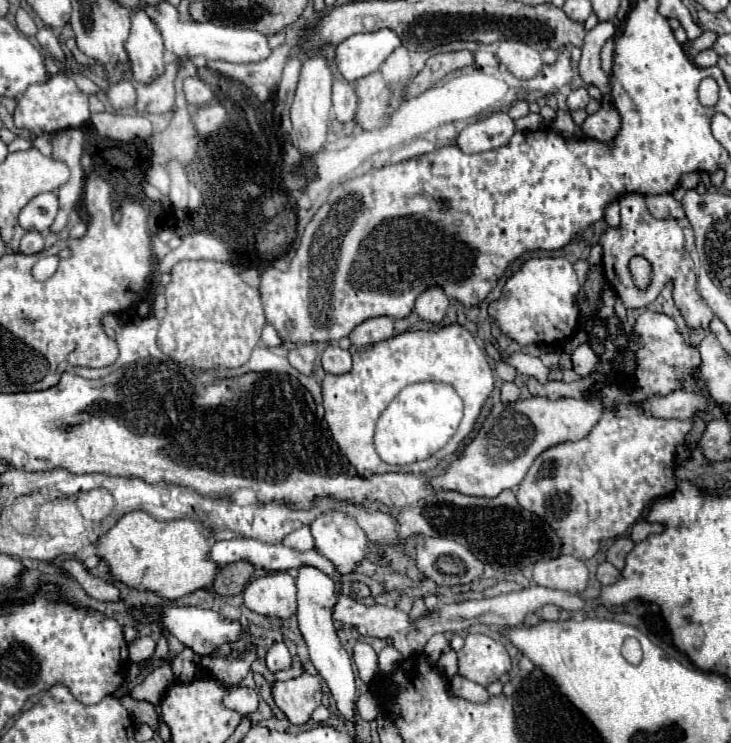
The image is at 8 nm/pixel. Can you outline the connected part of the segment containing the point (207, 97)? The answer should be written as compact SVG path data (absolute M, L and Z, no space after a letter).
M197 76L195 78L185 78L183 90L185 90L187 102L193 104L193 106L203 106L203 104L207 104L207 102L211 102L215 98L209 84L199 80Z

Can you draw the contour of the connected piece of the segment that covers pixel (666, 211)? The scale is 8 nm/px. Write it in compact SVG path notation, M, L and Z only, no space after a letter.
M669 192L655 194L655 196L645 196L645 204L655 218L657 216L685 216L683 206Z

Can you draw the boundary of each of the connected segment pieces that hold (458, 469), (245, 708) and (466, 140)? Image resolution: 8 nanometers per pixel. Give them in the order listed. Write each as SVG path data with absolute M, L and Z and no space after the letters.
M531 396L527 400L515 400L509 404L495 402L483 426L463 448L461 456L453 460L441 474L431 476L429 486L435 490L455 490L465 496L495 498L503 490L517 488L533 460L543 450L563 440L579 440L587 436L601 412L601 402L577 398L549 400L545 396Z
M237 686L235 690L231 690L225 696L223 704L225 704L225 708L239 712L241 716L247 716L247 714L253 714L259 708L259 694L257 694L255 688Z
M497 112L465 126L457 138L457 146L467 154L487 152L505 146L515 132L513 118L505 112Z

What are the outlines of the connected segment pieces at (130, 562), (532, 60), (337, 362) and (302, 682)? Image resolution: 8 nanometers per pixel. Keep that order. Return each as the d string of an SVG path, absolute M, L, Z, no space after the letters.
M137 510L125 514L105 536L99 538L97 554L109 562L111 574L123 584L175 600L199 588L213 586L221 568L209 558L215 542L215 532L203 526L201 520L161 522L147 512Z
M517 40L501 42L499 50L497 50L497 58L517 78L533 78L543 66L539 52L535 52L533 48L529 48L523 42L517 42Z
M337 344L327 346L321 360L323 360L325 372L329 372L329 374L343 374L343 372L351 370L351 354L349 354L349 350L339 348Z
M307 672L273 684L273 700L285 712L291 724L305 724L311 718L311 712L321 704L321 696L323 680Z

